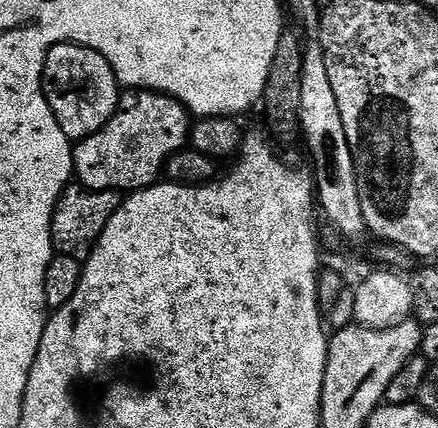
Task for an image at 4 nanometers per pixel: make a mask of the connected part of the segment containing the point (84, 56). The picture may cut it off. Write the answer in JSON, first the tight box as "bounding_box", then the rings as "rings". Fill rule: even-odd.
{"bounding_box":[42,43,120,143],"rings":[[[73,43],[54,45],[48,51],[42,68],[42,94],[46,97],[48,107],[52,107],[52,115],[56,115],[60,131],[74,143],[83,141],[85,137],[104,128],[120,108],[120,86],[113,64],[94,49]]]}

